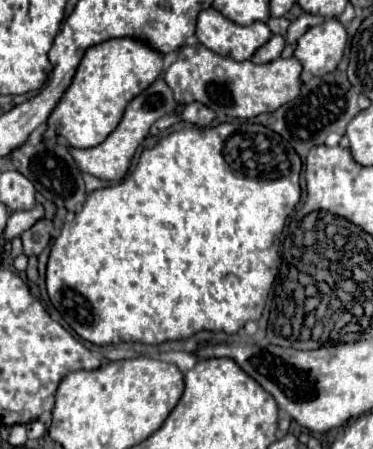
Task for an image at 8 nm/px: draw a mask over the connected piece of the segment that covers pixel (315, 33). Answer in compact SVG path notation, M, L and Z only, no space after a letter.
M330 18L318 26L312 26L300 40L294 56L300 60L306 72L324 76L336 70L346 46L346 28L340 20Z

